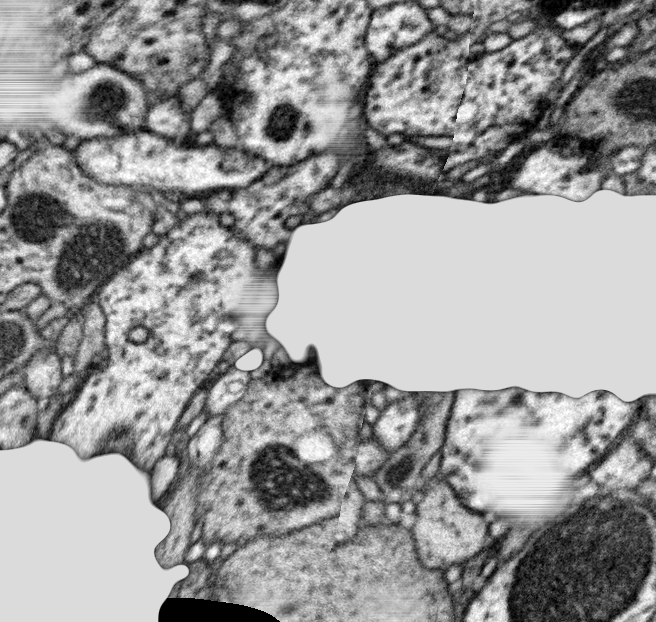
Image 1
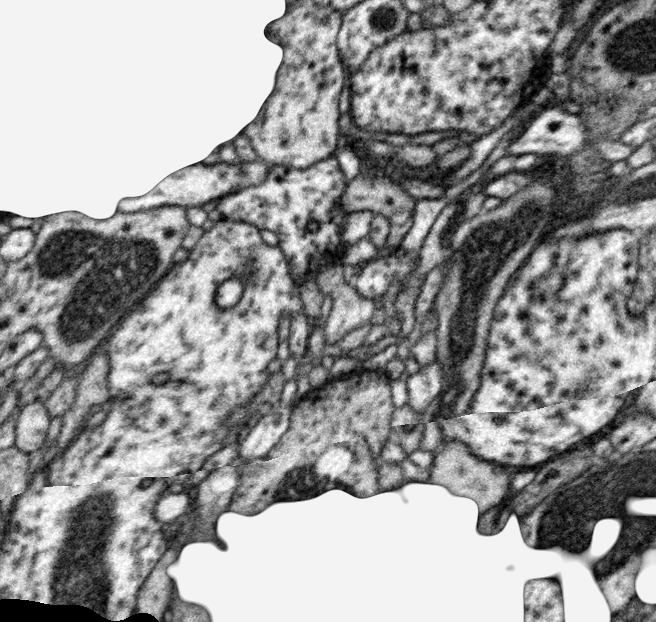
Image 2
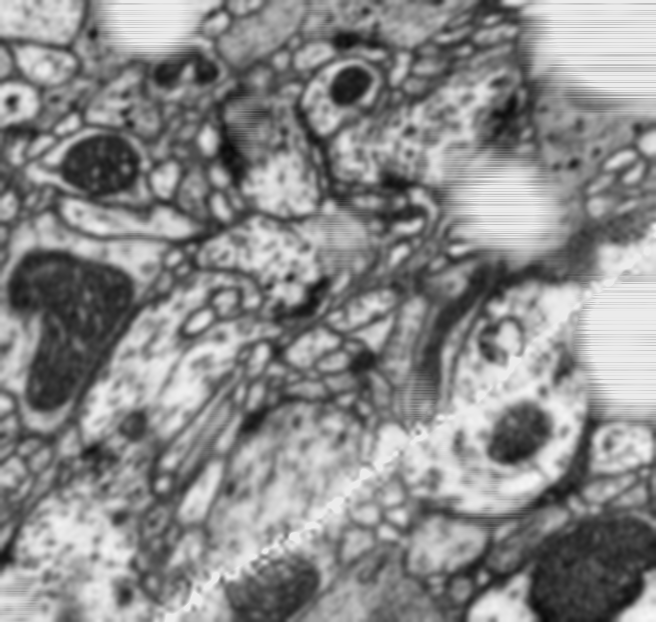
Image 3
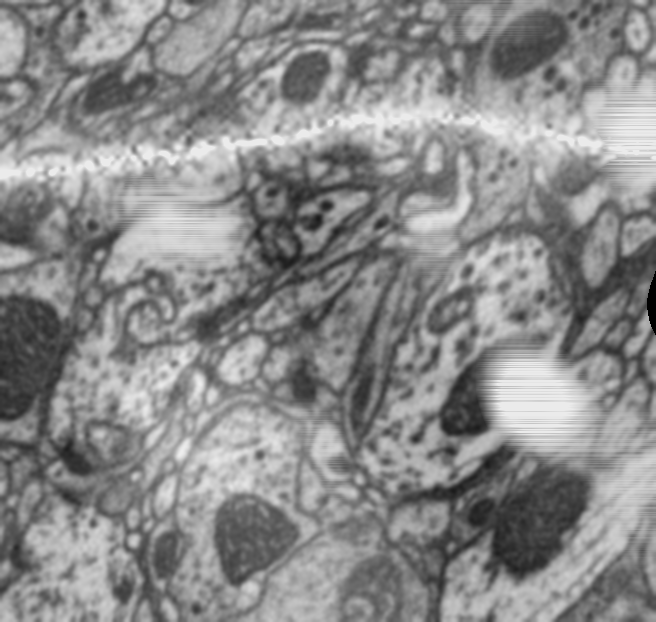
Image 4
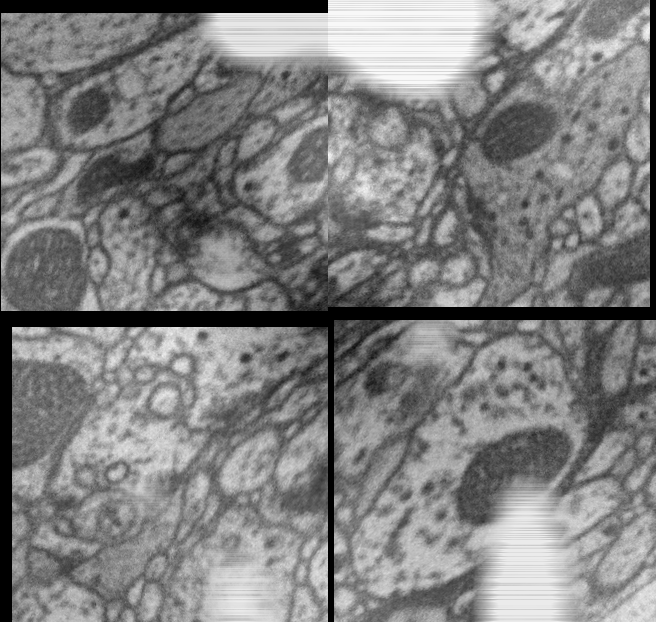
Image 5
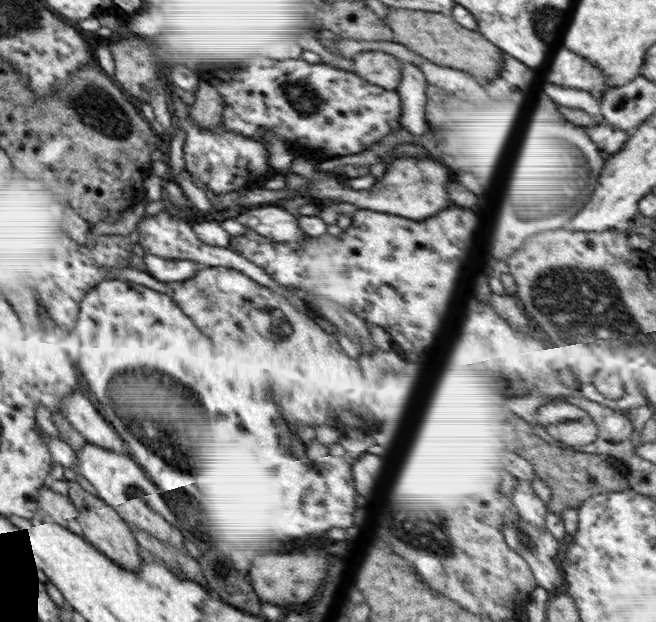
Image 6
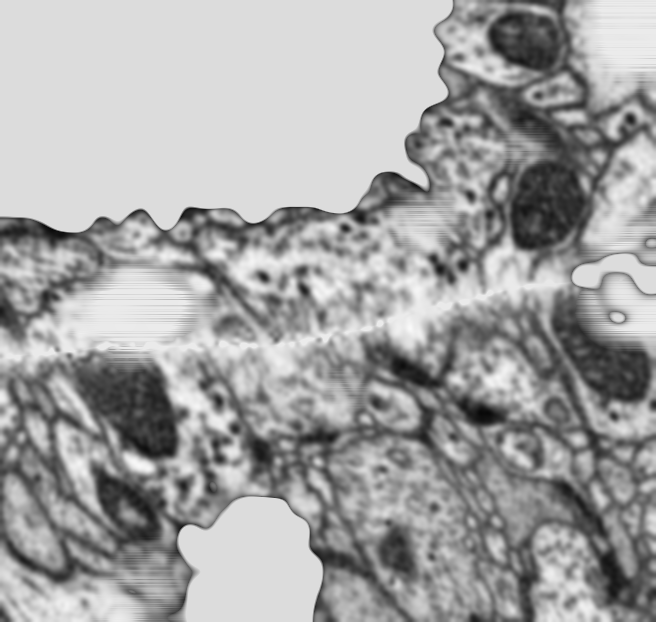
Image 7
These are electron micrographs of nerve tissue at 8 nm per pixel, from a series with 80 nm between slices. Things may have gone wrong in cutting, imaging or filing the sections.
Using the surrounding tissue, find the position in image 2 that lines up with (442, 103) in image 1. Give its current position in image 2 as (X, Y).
(423, 97)

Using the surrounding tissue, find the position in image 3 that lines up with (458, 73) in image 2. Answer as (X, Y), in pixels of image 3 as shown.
(422, 129)

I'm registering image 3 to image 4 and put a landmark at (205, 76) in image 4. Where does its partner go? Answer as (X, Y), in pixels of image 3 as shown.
(259, 76)

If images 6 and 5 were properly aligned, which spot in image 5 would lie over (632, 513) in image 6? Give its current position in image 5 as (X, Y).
(54, 607)

